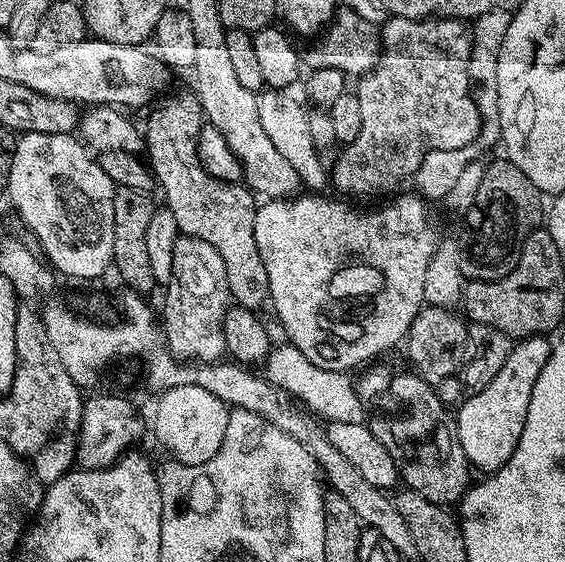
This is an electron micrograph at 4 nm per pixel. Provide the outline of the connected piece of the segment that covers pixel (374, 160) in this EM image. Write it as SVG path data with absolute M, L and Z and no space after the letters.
M433 17L431 19L398 19L389 18L383 24L380 32L382 50L376 68L359 80L360 83L354 87L354 94L358 97L358 106L362 108L362 129L353 143L347 144L344 151L336 159L336 164L330 167L330 183L344 195L380 195L383 191L395 192L403 179L411 180L416 170L422 165L422 159L434 150L462 149L462 145L470 145L474 140L481 138L482 120L480 110L472 99L472 89L468 77L468 67L472 64L472 48L474 46L474 35L467 22L451 17Z

